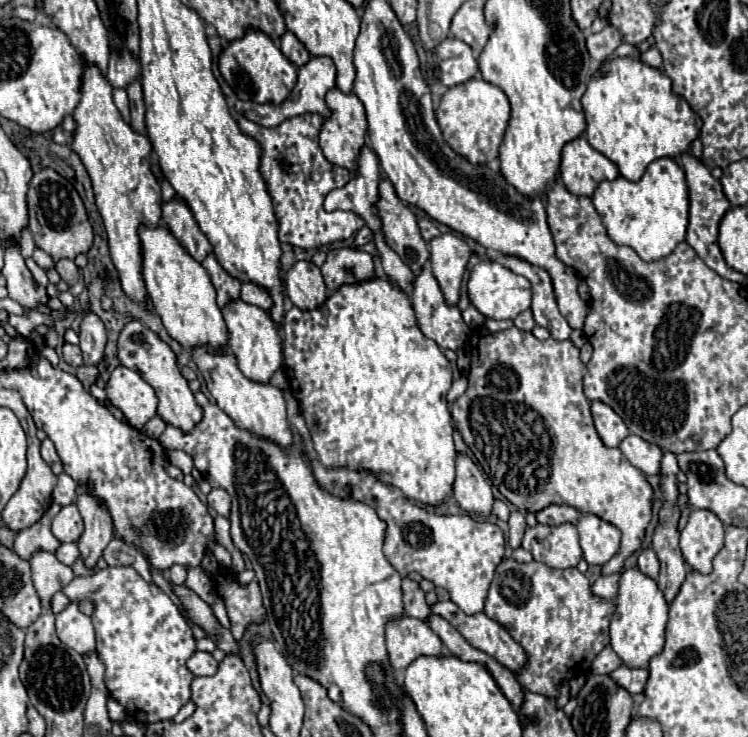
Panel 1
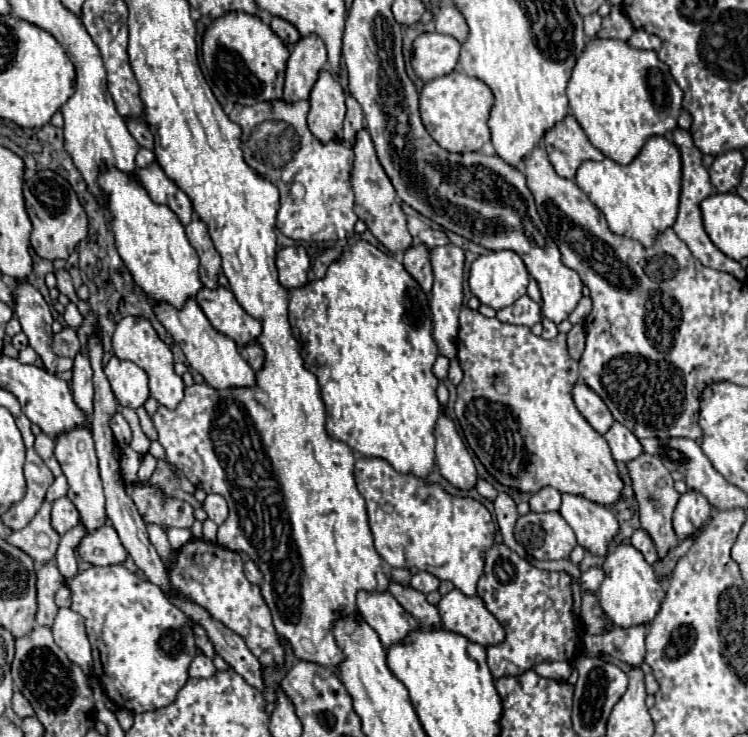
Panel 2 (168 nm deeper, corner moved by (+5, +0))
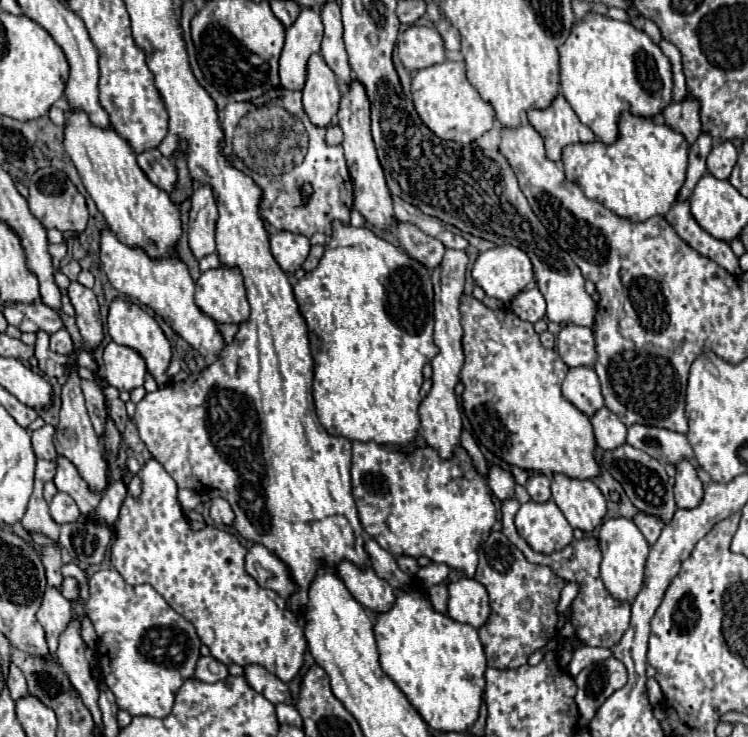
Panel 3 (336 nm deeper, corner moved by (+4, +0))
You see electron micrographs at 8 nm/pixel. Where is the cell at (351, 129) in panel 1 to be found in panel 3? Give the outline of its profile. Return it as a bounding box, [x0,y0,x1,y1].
[302,54,342,128]

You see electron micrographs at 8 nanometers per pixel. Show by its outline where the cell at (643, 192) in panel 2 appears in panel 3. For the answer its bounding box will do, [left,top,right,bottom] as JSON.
[562,112,688,222]

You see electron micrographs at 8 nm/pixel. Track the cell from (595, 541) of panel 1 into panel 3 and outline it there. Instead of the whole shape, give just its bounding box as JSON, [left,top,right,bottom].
[552,474,606,532]

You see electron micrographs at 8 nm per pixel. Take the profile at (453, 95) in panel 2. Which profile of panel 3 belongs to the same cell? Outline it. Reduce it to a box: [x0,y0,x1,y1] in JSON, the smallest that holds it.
[412,60,494,144]

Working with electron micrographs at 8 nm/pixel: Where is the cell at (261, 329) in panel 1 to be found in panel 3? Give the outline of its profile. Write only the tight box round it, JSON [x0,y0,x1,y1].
[196,268,250,324]

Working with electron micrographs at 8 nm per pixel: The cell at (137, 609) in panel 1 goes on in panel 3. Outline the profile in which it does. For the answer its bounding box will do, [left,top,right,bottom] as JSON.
[72,568,200,718]

